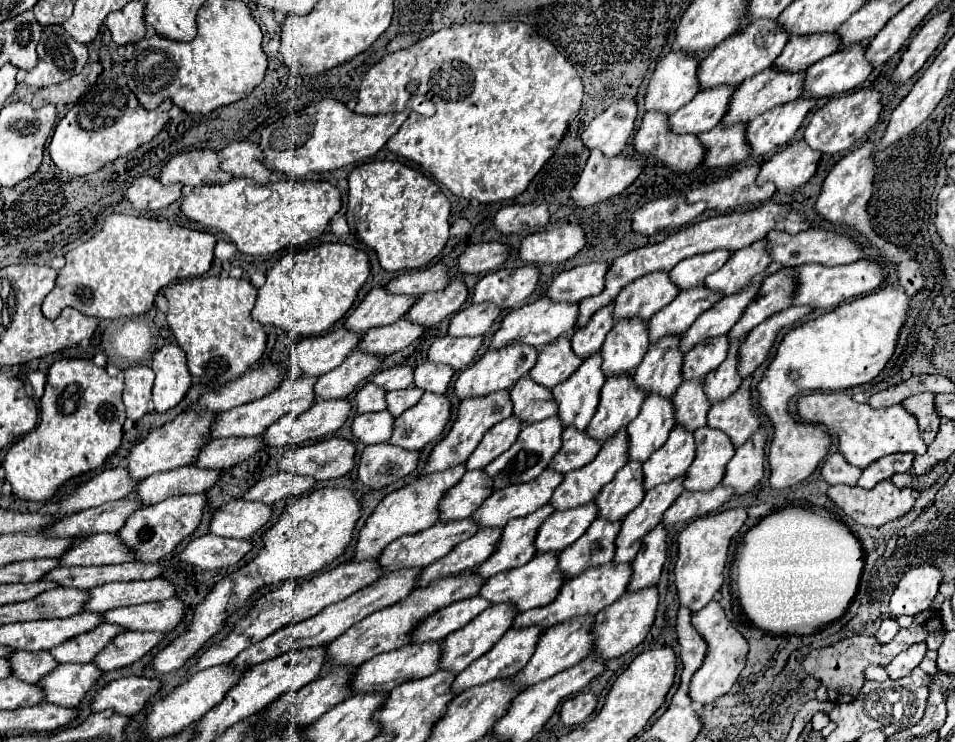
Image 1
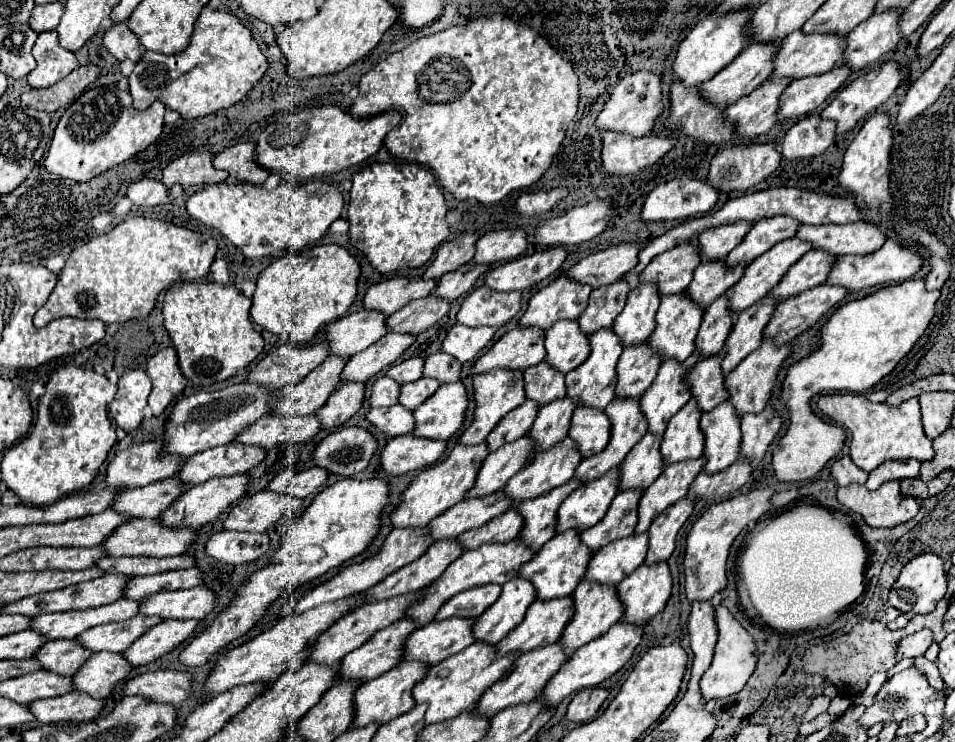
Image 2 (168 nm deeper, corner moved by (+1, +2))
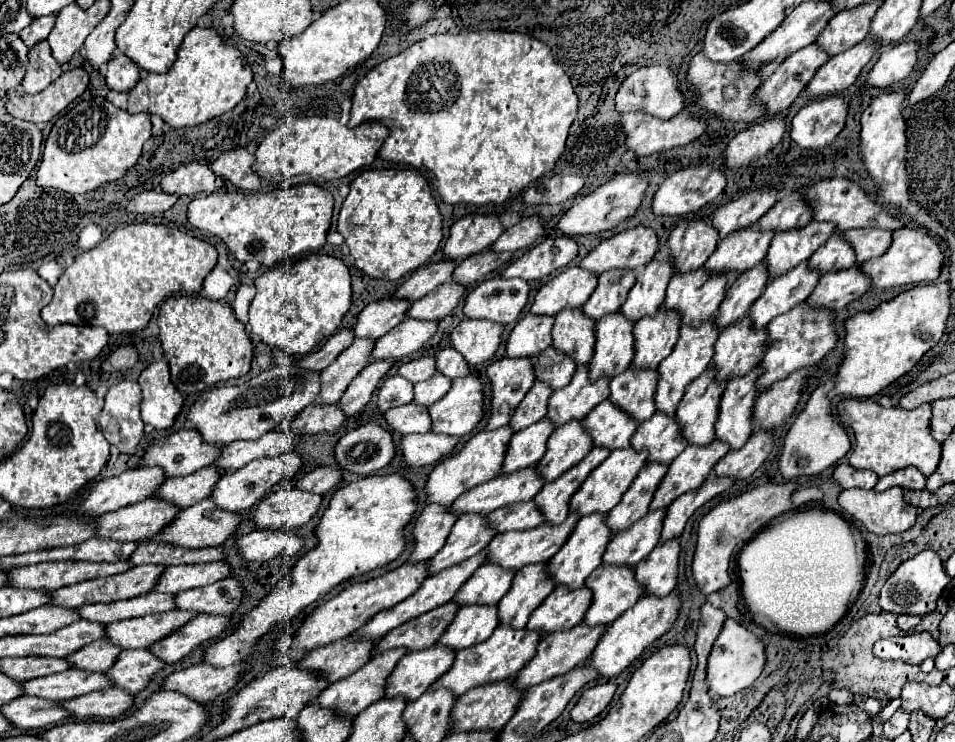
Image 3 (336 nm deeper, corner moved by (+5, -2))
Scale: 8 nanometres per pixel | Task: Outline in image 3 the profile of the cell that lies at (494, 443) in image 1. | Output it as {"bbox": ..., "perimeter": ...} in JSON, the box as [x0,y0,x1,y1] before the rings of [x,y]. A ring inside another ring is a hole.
{"bbox":[509,383,551,431],"perimeter":[[[535,383],[529,393],[525,395],[525,399],[519,403],[519,407],[515,409],[509,427],[513,431],[521,431],[537,421],[541,421],[545,417],[547,411],[547,399],[549,399],[551,391],[549,387],[545,387],[545,383]]]}

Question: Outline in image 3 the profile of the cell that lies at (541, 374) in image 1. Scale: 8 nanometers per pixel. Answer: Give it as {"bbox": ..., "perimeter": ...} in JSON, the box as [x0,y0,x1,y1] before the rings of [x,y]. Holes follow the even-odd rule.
{"bbox":[553,309,595,365],"perimeter":[[[565,309],[555,315],[553,349],[565,353],[575,365],[585,365],[593,357],[595,323],[581,309]]]}

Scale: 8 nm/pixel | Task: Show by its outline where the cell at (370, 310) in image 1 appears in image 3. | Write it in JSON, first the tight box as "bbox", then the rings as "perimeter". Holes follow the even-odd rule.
{"bbox":[393,261,455,303],"perimeter":[[[437,261],[437,263],[423,265],[395,291],[393,297],[407,299],[409,303],[417,301],[417,299],[429,295],[431,291],[435,291],[441,283],[451,281],[453,269],[455,269],[455,263],[449,263],[449,261]]]}

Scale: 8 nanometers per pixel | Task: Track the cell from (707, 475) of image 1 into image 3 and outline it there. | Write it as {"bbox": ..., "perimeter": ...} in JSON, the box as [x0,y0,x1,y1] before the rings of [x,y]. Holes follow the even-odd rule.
{"bbox":[715,371,757,451],"perimeter":[[[751,371],[749,375],[741,379],[733,379],[733,383],[727,383],[723,391],[717,421],[715,421],[715,437],[727,443],[731,451],[741,449],[753,433],[751,411],[753,411],[755,397],[757,391],[753,391]]]}

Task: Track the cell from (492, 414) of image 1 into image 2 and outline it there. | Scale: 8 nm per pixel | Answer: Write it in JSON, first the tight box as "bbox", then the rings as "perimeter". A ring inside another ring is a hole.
{"bbox":[459,369,527,445],"perimeter":[[[493,369],[489,373],[479,373],[477,377],[473,377],[473,385],[475,385],[475,401],[477,401],[477,409],[475,409],[475,419],[471,423],[471,427],[461,435],[459,443],[471,445],[471,443],[483,443],[487,439],[487,435],[495,429],[495,425],[515,407],[519,407],[527,397],[525,397],[525,383],[523,383],[523,373],[521,369]]]}

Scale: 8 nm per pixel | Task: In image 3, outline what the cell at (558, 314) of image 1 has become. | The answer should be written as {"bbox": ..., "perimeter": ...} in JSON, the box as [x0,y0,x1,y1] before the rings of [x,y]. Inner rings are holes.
{"bbox":[531,265,597,315],"perimeter":[[[577,265],[561,271],[545,283],[531,305],[533,315],[557,315],[563,309],[579,309],[597,285],[597,275],[581,271]]]}

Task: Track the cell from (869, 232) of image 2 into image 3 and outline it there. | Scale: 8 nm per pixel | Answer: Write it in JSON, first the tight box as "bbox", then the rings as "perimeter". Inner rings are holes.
{"bbox":[835,229,891,263],"perimeter":[[[835,229],[835,235],[839,235],[853,247],[861,263],[883,255],[891,243],[891,231],[883,229],[849,229],[849,231]]]}

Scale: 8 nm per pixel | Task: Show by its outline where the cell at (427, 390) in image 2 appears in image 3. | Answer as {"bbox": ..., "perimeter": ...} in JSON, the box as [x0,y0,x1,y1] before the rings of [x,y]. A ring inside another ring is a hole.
{"bbox":[413,375,451,407],"perimeter":[[[433,375],[431,379],[427,381],[421,381],[413,387],[415,391],[415,397],[413,397],[413,403],[417,405],[423,405],[423,407],[431,407],[435,401],[439,401],[451,387],[451,381],[441,377],[441,375]]]}

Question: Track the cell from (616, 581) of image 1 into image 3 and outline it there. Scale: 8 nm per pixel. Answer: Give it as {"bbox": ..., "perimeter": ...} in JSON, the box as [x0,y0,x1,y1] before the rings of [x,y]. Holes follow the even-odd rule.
{"bbox":[603,511,665,567],"perimeter":[[[655,511],[639,519],[629,531],[621,531],[615,535],[603,555],[603,565],[625,565],[635,567],[641,559],[645,559],[657,545],[661,533],[661,519],[665,511]]]}

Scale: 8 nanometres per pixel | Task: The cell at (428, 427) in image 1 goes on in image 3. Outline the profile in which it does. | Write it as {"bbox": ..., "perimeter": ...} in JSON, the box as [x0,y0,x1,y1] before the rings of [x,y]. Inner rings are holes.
{"bbox":[429,375,483,437],"perimeter":[[[467,375],[463,379],[455,379],[447,395],[429,407],[429,415],[433,421],[433,427],[431,427],[433,433],[443,433],[453,437],[467,435],[483,417],[483,387],[479,383],[479,377]]]}

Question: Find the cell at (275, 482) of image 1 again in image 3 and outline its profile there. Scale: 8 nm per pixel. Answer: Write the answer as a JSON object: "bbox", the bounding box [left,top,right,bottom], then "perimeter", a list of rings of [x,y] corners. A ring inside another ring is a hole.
{"bbox":[295,467,341,493],"perimeter":[[[317,467],[311,473],[303,475],[295,487],[301,491],[309,491],[309,493],[327,493],[329,489],[333,489],[337,483],[341,481],[341,471],[337,467]]]}

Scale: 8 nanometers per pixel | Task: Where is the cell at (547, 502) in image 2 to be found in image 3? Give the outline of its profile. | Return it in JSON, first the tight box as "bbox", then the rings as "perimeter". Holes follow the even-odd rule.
{"bbox":[533,447,609,525],"perimeter":[[[593,447],[591,453],[577,467],[571,467],[561,479],[555,479],[553,483],[543,485],[543,489],[535,495],[533,501],[535,501],[537,509],[543,513],[545,523],[559,525],[559,523],[563,523],[567,519],[569,499],[581,487],[581,483],[585,481],[585,477],[597,465],[601,465],[601,461],[607,455],[609,455],[609,451],[603,451],[599,447]]]}

